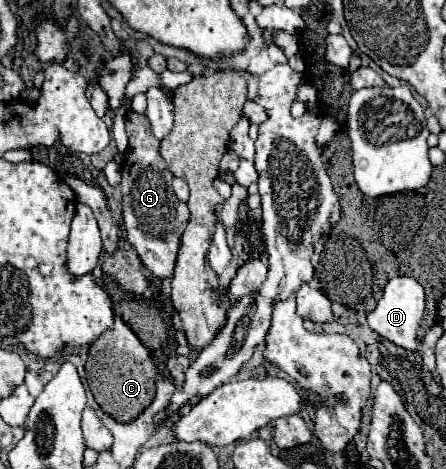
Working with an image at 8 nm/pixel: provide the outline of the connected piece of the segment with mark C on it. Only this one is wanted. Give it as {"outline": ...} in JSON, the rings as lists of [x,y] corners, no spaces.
{"outline":[[[118,317],[114,319],[114,327],[104,331],[90,345],[86,375],[96,403],[114,419],[120,419],[120,421],[134,419],[144,407],[148,407],[148,403],[152,401],[152,395],[156,393],[156,387],[154,387],[156,367],[152,363],[150,353],[140,343],[140,339],[130,331],[130,327]]]}

